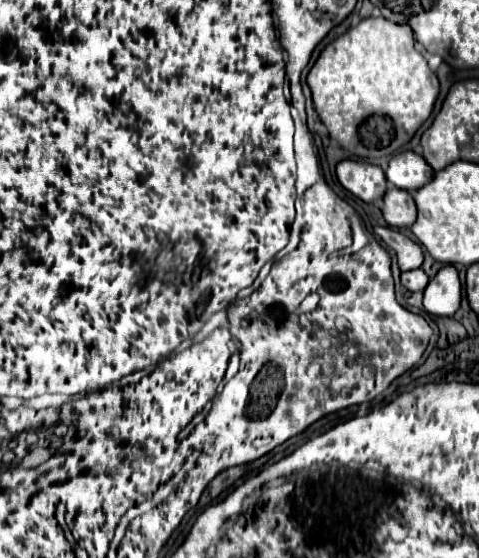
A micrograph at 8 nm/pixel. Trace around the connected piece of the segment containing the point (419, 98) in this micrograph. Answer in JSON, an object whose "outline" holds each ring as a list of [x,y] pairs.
{"outline":[[[367,17],[331,41],[307,77],[319,119],[343,149],[357,157],[377,159],[397,153],[429,119],[439,95],[437,75],[415,49],[407,25]]]}

